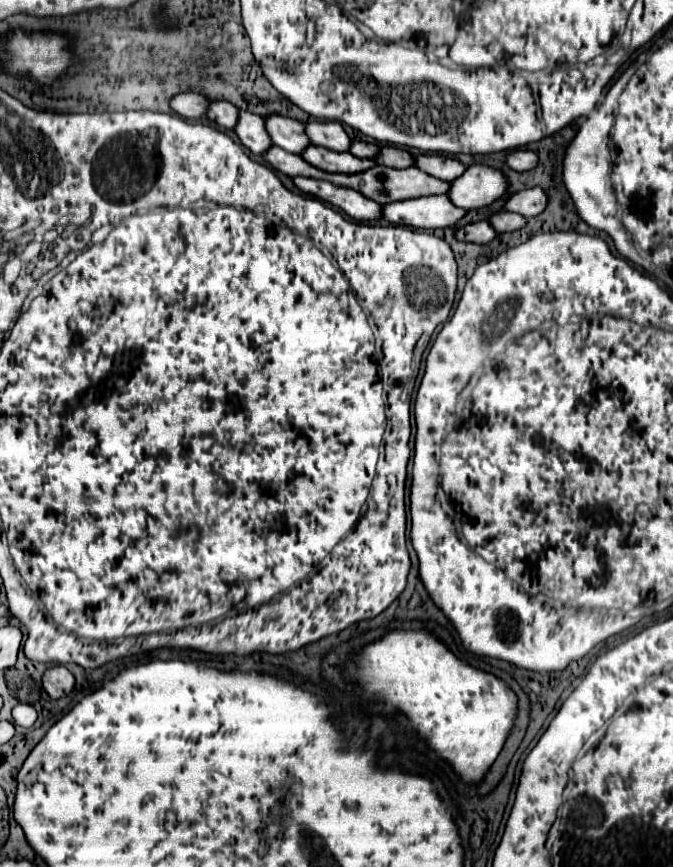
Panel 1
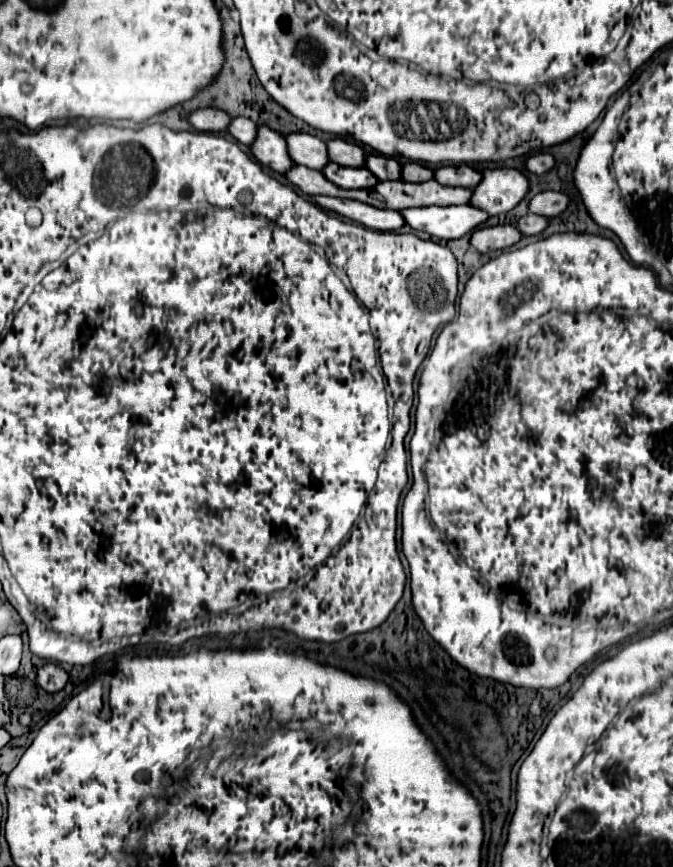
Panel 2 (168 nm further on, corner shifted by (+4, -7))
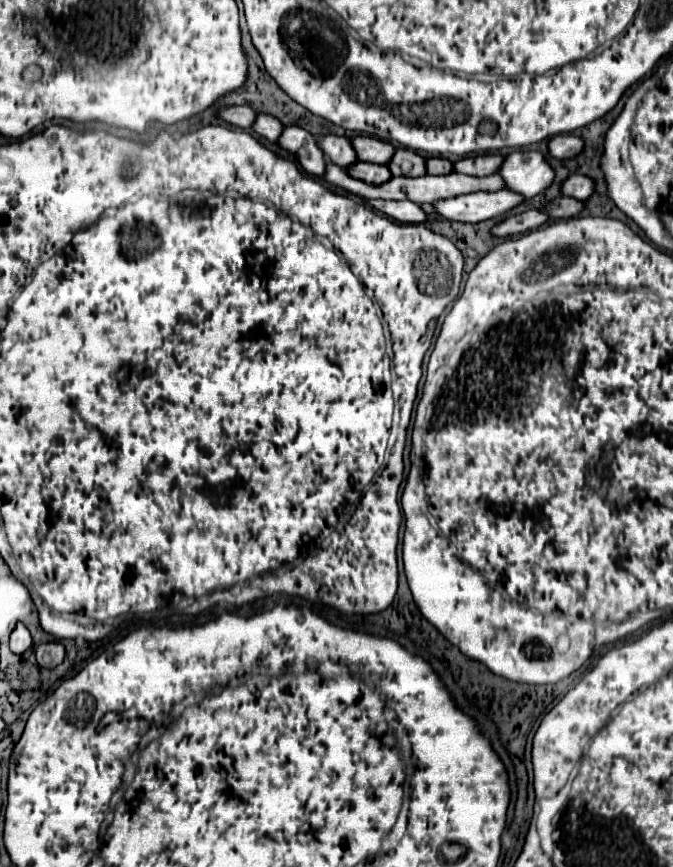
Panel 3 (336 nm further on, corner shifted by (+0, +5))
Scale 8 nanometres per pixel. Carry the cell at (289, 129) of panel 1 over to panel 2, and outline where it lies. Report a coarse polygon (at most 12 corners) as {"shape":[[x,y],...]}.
{"shape":[[298,132],[288,134],[296,164],[322,170],[330,162],[326,142]]}

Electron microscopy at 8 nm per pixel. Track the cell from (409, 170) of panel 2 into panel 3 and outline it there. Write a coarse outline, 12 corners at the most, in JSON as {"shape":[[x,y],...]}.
{"shape":[[428,158],[428,174],[450,174],[448,158]]}

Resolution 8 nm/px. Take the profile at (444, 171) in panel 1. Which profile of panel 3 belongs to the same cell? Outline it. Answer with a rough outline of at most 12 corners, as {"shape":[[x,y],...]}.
{"shape":[[468,156],[454,162],[454,172],[490,176],[502,156]]}

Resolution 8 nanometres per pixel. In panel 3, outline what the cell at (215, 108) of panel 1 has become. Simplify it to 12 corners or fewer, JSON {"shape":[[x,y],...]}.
{"shape":[[256,114],[252,130],[270,142],[278,140],[282,122]]}

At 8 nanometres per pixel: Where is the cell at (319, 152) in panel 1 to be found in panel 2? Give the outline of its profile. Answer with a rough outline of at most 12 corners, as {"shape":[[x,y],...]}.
{"shape":[[330,162],[322,174],[340,188],[374,188],[366,168]]}

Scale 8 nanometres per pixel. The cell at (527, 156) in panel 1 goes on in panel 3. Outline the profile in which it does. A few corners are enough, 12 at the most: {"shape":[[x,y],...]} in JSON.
{"shape":[[572,134],[554,136],[548,142],[552,158],[572,158],[584,142]]}

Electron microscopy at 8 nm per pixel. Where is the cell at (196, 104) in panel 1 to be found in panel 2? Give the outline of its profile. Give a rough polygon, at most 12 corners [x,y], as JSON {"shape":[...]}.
{"shape":[[218,108],[190,114],[200,132],[226,132],[230,116]]}

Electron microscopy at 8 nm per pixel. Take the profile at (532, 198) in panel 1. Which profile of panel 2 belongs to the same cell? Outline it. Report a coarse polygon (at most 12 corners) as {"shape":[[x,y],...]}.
{"shape":[[540,192],[530,212],[554,218],[566,210],[570,198],[562,192]]}

